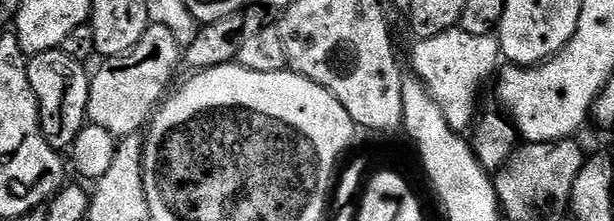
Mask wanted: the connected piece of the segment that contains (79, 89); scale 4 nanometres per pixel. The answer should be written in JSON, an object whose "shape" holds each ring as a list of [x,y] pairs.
{"shape":[[[63,48],[37,53],[28,62],[30,87],[34,91],[36,102],[40,108],[40,129],[44,132],[46,143],[50,143],[50,147],[54,147],[57,151],[71,150],[72,145],[76,142],[76,136],[83,131],[88,121],[88,96],[92,82],[90,73],[84,69],[87,69],[85,62],[66,55]]]}

